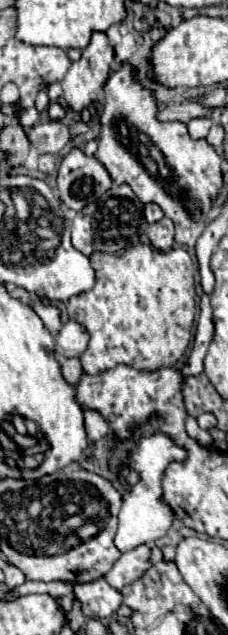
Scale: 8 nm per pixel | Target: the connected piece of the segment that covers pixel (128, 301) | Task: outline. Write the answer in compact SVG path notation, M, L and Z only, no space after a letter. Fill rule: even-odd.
M139 243L133 249L125 249L120 254L93 253L89 259L97 273L95 287L67 301L69 317L81 323L91 335L89 347L81 355L83 371L87 375L97 375L121 363L139 371L157 371L161 367L173 367L189 345L191 325L195 317L195 267L189 253L183 247L171 251L157 251L151 245Z

